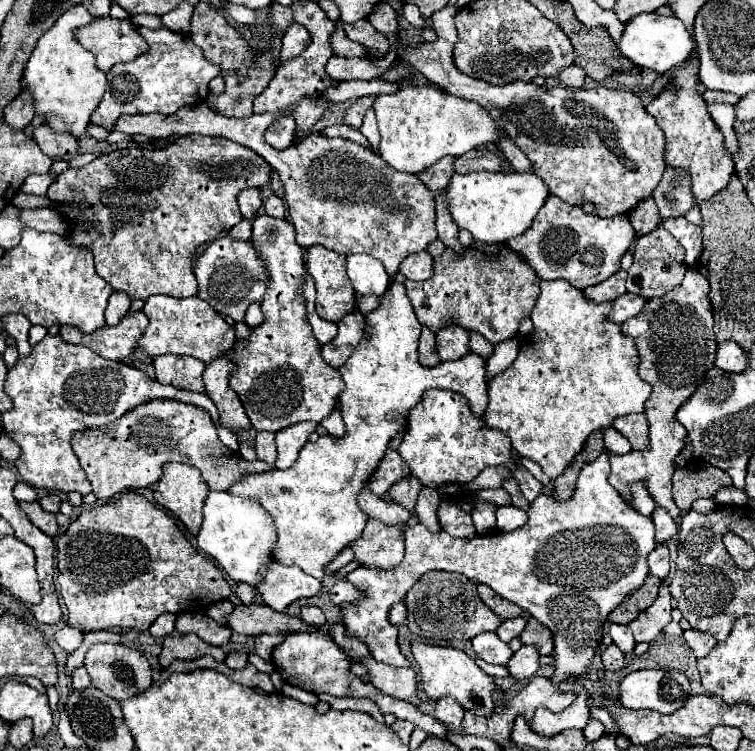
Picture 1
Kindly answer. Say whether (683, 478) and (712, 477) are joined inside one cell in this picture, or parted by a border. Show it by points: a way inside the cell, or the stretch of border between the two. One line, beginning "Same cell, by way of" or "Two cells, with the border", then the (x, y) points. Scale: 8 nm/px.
Same cell, by way of (698, 477)

